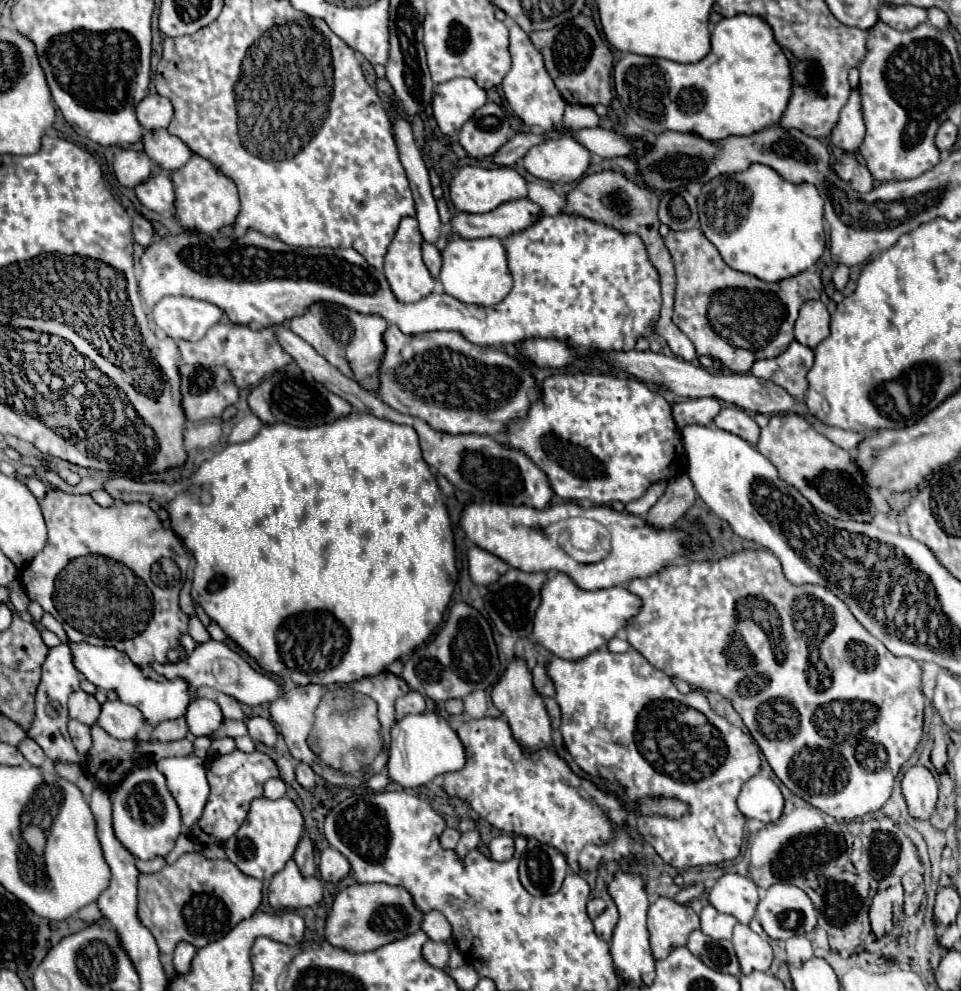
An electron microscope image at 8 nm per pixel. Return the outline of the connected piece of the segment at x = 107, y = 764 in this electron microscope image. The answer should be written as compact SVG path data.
M91 727L93 747L85 757L87 771L103 787L115 787L121 783L133 765L147 761L145 757L135 753L133 741L119 741L109 737L101 727Z

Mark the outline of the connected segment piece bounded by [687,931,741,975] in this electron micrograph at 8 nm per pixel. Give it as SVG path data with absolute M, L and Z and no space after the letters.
M693 931L687 941L687 949L715 971L729 975L741 973L731 941L717 941L713 937L707 937L703 931Z

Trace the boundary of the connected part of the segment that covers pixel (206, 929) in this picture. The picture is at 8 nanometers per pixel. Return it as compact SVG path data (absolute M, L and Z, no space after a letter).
M187 853L159 873L139 875L139 909L141 923L153 933L161 953L173 953L179 941L205 947L221 939L239 921L251 917L263 897L263 883L245 875L231 861L211 861L201 853Z

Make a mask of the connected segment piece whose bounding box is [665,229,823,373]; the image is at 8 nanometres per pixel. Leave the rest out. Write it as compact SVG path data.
M699 229L689 231L669 231L665 237L665 245L673 257L675 275L677 275L677 293L675 293L675 309L673 323L691 339L695 345L697 357L707 355L717 359L725 369L733 373L749 373L751 365L759 359L771 359L781 355L793 337L793 325L797 321L797 313L805 301L819 299L823 285L815 271L803 271L795 277L783 279L779 283L765 283L753 275L739 273L721 259L719 251Z

